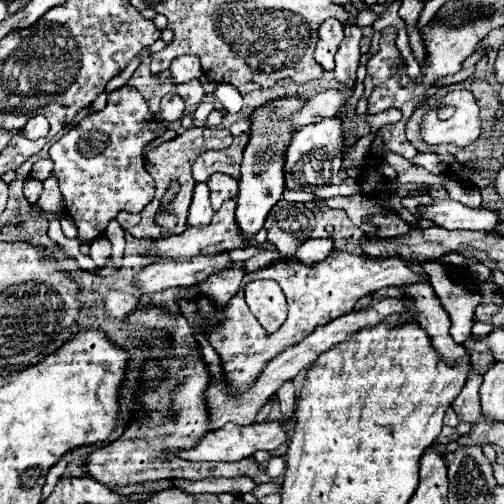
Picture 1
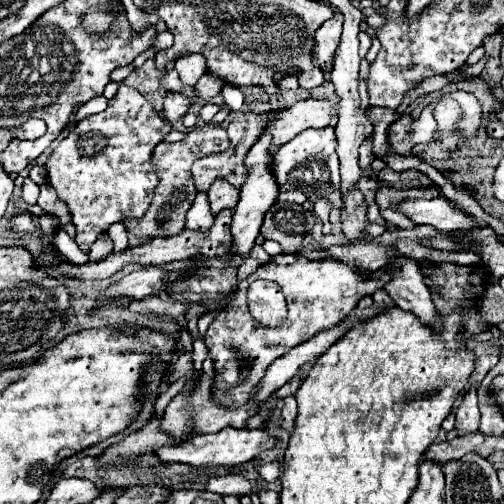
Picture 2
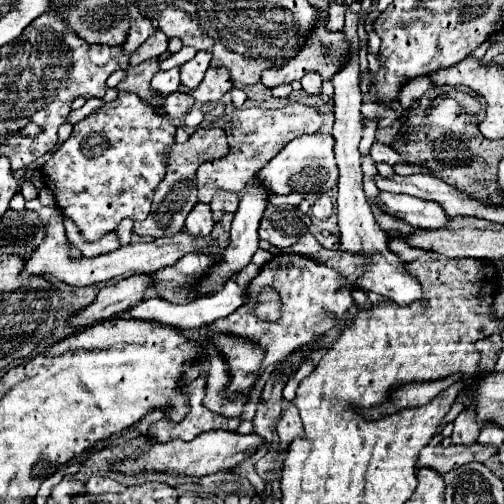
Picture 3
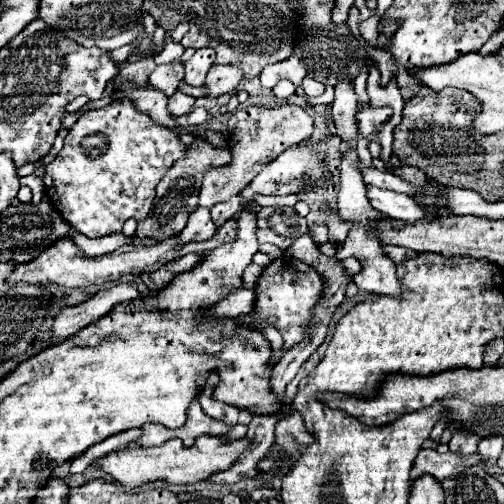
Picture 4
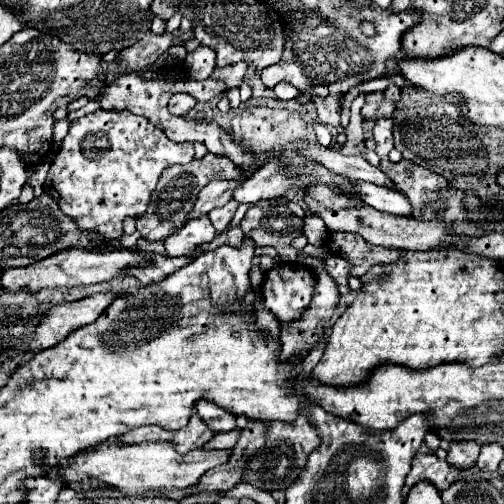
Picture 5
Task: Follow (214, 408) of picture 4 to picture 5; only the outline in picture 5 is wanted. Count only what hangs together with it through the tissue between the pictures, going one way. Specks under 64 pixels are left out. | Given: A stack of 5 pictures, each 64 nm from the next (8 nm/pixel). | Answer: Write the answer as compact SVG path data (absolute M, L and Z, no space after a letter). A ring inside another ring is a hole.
M200 400L196 404L198 408L198 414L202 420L208 422L208 426L214 430L214 432L228 432L232 428L236 428L236 416L232 416L232 412L220 408L218 404L212 404L208 400Z

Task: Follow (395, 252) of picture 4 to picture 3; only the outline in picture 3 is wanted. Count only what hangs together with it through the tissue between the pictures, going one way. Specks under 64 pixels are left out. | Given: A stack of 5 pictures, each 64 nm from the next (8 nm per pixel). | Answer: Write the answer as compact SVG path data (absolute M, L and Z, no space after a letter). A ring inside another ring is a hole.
M402 238L388 240L388 248L390 248L392 252L396 252L402 262L412 262L412 260L416 260L416 258L420 258L420 256L426 256L426 254L432 256L432 252L428 252L428 250L424 250L424 248L412 248L412 246L408 244L408 240L402 240Z

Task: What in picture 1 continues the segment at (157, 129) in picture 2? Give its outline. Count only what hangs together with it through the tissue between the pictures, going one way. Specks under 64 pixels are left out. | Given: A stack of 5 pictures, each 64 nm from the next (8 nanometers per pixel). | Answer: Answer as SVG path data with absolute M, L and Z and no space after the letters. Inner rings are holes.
M122 86L108 94L108 104L100 112L92 112L86 118L80 120L70 132L66 132L58 142L50 146L50 158L54 160L54 176L58 178L60 192L66 204L66 214L74 220L78 226L78 238L94 240L100 236L106 228L106 224L116 218L120 210L128 212L140 212L154 196L154 180L144 168L144 156L142 148L152 142L154 138L162 136L166 126L164 124L148 124L146 120L154 118L154 114L148 110L146 100L138 94L132 86Z

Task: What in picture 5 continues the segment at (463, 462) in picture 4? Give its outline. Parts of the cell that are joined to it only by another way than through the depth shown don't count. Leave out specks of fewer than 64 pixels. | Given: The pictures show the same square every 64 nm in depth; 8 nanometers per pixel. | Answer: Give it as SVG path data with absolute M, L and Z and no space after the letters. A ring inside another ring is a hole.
M418 452L414 456L414 460L412 460L412 470L406 476L406 486L414 486L420 480L428 480L438 490L444 490L454 480L458 480L460 472L462 470L452 468L452 464L448 464L448 460L442 460L436 454L422 454L422 452Z

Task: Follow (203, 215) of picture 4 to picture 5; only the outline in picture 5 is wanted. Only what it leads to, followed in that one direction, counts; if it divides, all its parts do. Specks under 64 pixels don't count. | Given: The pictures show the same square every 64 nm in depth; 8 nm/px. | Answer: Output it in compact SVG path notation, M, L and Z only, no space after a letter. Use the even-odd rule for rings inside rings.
M200 216L196 220L188 220L184 228L180 228L174 236L164 240L168 256L194 256L194 248L198 244L210 242L216 236L216 228L208 220L208 216Z

